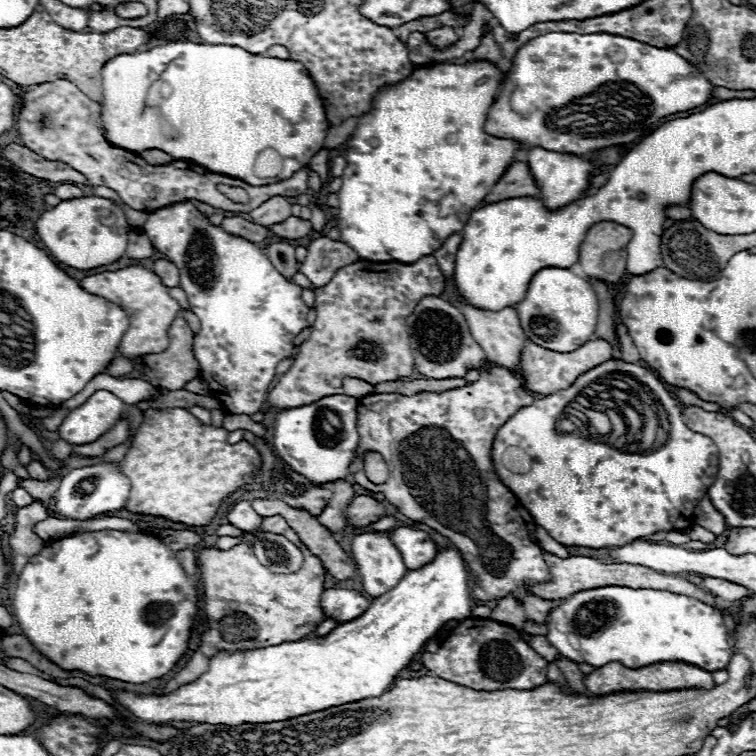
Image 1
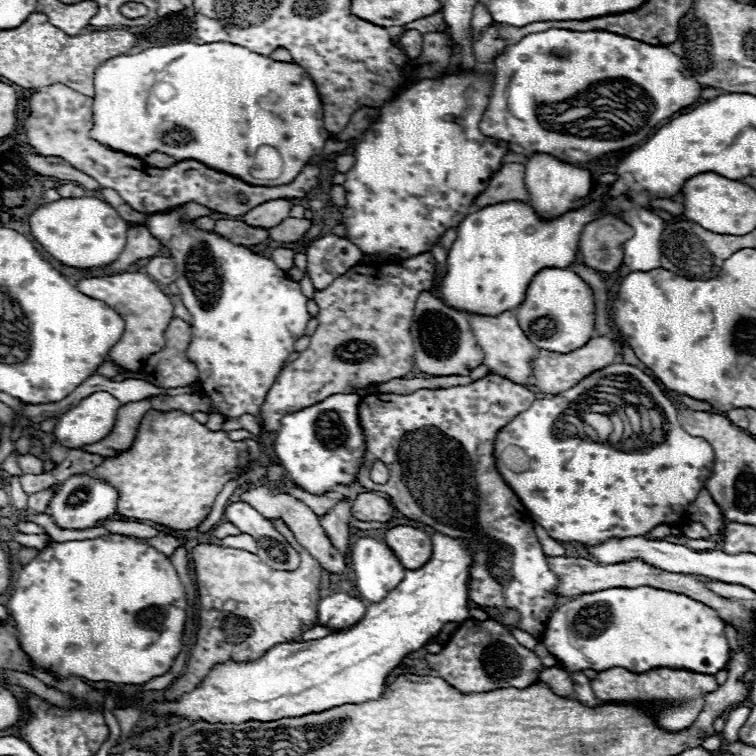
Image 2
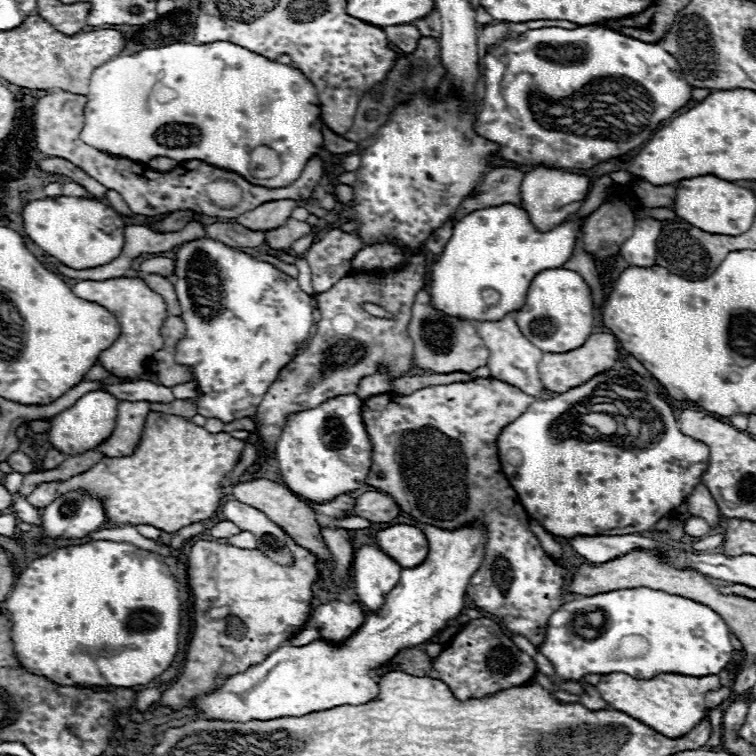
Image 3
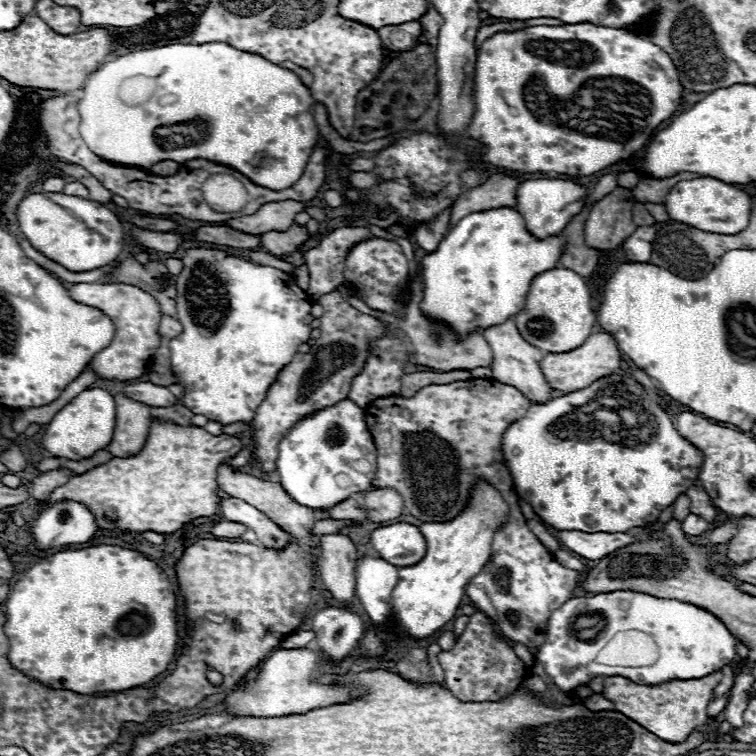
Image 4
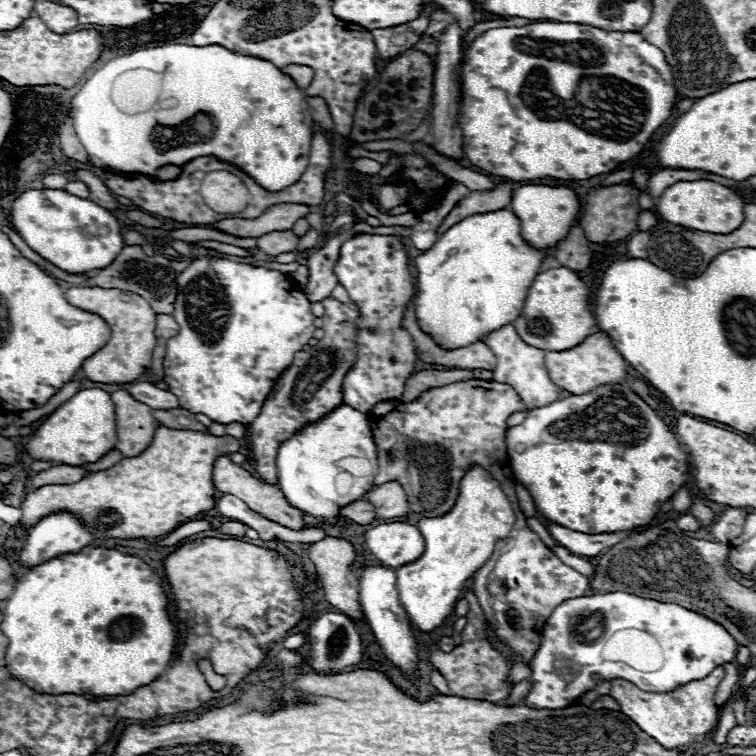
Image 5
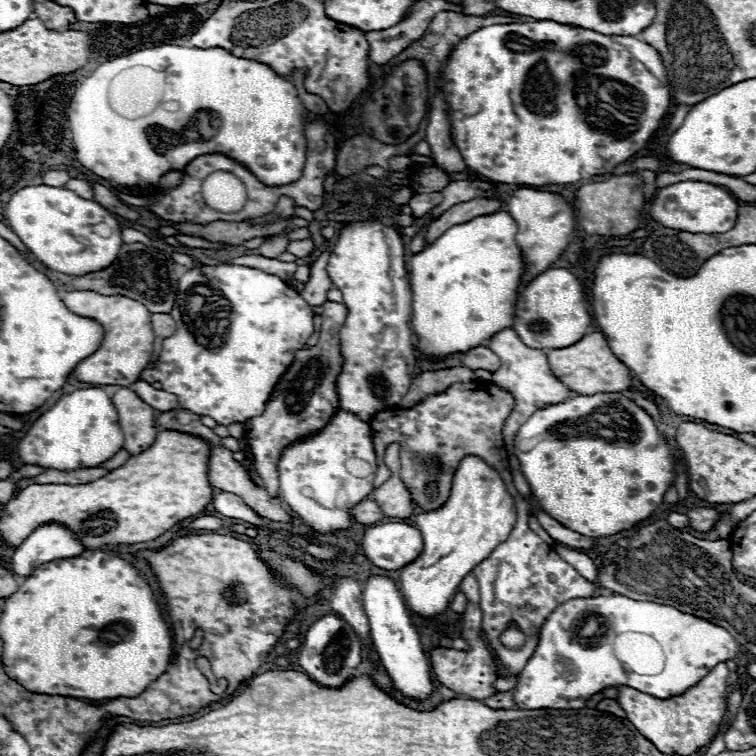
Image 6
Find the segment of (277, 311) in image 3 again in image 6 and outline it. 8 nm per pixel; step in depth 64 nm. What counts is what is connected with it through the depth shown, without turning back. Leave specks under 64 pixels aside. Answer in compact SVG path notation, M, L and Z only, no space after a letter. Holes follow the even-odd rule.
M202 264L200 268L186 270L180 276L180 280L178 280L178 296L176 296L176 304L174 304L170 316L176 320L176 332L174 332L174 336L170 336L168 340L162 342L162 352L160 352L158 366L154 370L148 370L146 368L140 374L140 378L146 380L146 382L150 382L150 384L160 382L162 384L162 390L166 390L170 394L176 394L176 398L180 402L180 408L186 408L190 412L196 412L198 416L210 416L210 418L214 418L222 426L228 426L232 422L248 422L250 418L260 416L264 412L266 402L272 396L272 388L276 386L276 382L280 380L280 376L292 364L296 350L302 350L306 346L306 340L314 334L314 326L312 326L314 312L312 312L312 308L304 302L304 298L294 288L290 288L284 280L280 280L274 274L266 274L262 270L248 268L248 266L236 266L236 264L218 264L218 266L212 266L212 268L206 266L206 264Z

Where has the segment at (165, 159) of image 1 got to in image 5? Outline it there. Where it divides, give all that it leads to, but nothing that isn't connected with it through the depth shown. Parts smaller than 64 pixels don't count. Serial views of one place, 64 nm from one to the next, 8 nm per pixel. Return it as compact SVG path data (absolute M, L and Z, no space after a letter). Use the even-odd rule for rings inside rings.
M166 164L166 166L162 166L162 168L156 170L156 178L158 180L176 180L176 176L180 176L180 172L182 172L180 166Z

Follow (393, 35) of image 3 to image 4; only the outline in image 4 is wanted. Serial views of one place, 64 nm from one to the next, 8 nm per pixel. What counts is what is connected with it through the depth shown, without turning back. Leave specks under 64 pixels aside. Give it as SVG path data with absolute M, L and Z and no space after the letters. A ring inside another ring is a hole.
M406 22L400 26L384 26L378 28L384 48L390 52L408 52L414 48L414 22Z

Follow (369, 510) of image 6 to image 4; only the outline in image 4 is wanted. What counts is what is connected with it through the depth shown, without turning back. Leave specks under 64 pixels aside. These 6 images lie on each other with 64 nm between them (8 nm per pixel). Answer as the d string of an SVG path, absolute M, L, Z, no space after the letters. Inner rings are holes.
M352 496L348 500L342 500L334 508L330 508L328 516L336 520L358 520L358 522L366 520L366 512L360 508L360 504Z

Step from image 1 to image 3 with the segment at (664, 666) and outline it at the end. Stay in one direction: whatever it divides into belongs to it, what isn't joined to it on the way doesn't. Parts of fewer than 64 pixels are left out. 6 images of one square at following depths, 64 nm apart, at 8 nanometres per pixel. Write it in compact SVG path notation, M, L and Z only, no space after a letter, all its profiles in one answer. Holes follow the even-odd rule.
M612 672L612 674L602 674L600 682L596 684L598 694L602 700L632 718L648 724L656 732L668 736L668 738L680 738L686 732L690 732L704 716L704 698L708 692L720 688L720 678L718 676L676 676L676 674L660 674L650 680L640 680L632 678L624 672Z

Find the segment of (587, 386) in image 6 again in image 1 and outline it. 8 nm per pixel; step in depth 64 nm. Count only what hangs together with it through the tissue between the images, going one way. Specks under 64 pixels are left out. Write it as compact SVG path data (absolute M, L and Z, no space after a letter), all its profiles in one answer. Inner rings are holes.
M528 340L524 352L520 354L520 368L522 368L520 376L522 376L522 384L524 384L524 388L528 388L528 392L546 396L546 394L568 388L570 384L574 384L574 380L580 374L588 372L590 368L594 368L610 358L612 358L612 346L606 340L590 340L574 352L552 352L548 348L540 348L538 344Z

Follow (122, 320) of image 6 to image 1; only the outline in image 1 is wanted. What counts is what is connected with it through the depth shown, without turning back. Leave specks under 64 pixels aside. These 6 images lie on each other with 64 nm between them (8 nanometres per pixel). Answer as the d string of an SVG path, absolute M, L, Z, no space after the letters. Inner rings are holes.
M126 266L116 272L102 272L88 276L80 282L80 286L86 292L92 292L96 296L102 296L114 304L120 304L128 316L130 316L130 328L122 336L122 342L118 346L118 352L128 358L140 358L144 354L162 352L168 348L168 328L172 320L178 316L180 306L178 302L168 294L168 288L164 282L146 266Z

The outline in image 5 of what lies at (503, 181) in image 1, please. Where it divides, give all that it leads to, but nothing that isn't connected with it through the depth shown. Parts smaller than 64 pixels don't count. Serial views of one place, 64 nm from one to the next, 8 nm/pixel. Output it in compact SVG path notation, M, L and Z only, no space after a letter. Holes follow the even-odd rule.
M498 182L498 184L494 184L492 190L472 190L464 200L460 200L452 208L452 212L446 216L446 220L438 228L438 234L452 228L454 224L464 220L466 216L482 214L482 212L494 212L494 210L502 210L502 208L510 206L512 190L514 188L510 182Z

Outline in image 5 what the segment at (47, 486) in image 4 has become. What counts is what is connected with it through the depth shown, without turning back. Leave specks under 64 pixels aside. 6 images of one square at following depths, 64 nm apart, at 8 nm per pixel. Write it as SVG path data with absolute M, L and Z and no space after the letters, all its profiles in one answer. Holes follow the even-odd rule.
M54 466L50 470L36 474L36 480L32 480L32 486L40 488L44 484L72 484L72 482L84 478L86 474L88 472L84 472L82 468L76 468L76 466Z

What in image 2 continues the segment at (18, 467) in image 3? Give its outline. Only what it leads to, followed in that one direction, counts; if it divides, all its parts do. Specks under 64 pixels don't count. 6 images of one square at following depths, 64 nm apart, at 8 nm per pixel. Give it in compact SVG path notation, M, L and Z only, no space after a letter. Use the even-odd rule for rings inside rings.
M18 456L18 464L22 468L24 474L42 474L44 472L44 466L42 462L36 458L36 456Z

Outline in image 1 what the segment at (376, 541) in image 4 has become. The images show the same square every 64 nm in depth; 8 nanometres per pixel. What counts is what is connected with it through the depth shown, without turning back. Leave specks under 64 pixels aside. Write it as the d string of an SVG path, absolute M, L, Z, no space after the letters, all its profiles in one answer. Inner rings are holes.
M396 528L392 530L392 542L400 550L402 560L408 570L428 564L428 560L432 560L432 556L436 556L438 552L436 544L422 530Z

